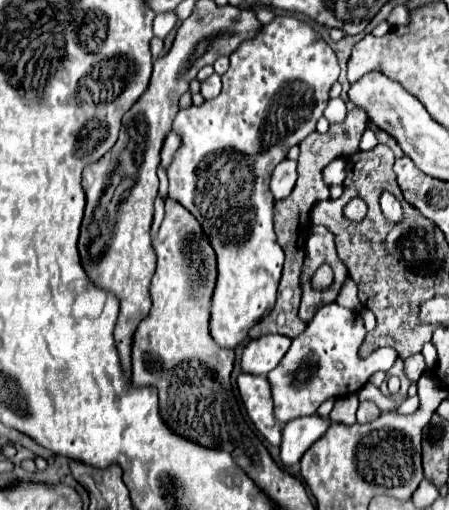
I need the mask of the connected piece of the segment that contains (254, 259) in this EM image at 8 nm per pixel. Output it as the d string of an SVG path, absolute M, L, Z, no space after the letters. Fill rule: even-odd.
M279 16L265 26L261 38L243 42L231 54L231 66L221 78L223 88L217 98L177 112L173 132L181 136L181 146L169 164L167 176L169 196L197 218L217 256L217 286L209 304L209 334L221 348L235 348L273 310L277 298L283 250L273 232L275 198L269 190L271 172L291 146L315 132L315 124L329 102L327 92L339 78L339 64L335 52L311 26Z

